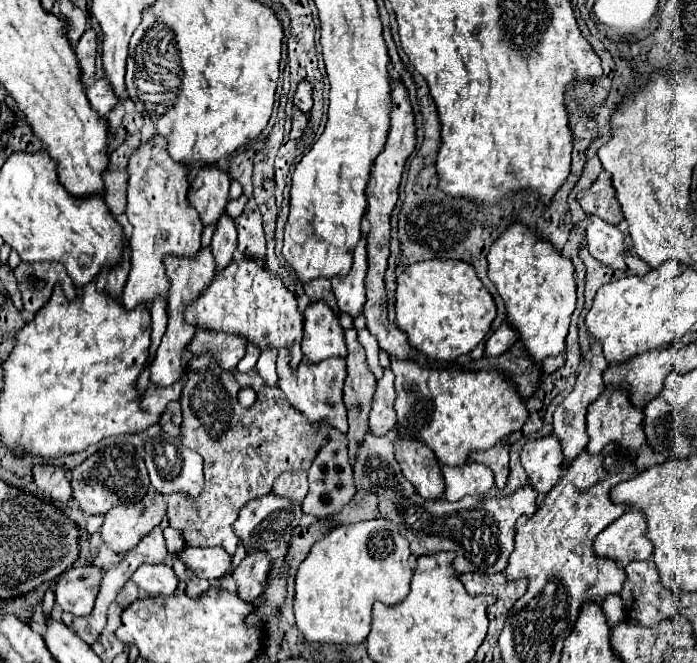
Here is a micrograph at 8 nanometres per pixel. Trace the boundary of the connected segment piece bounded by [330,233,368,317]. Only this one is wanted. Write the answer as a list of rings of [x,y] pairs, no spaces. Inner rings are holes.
[[[362,233],[362,239],[358,241],[358,247],[354,249],[354,263],[348,275],[334,277],[332,281],[332,291],[338,299],[338,309],[356,317],[364,303],[364,277],[366,277],[366,233]]]

